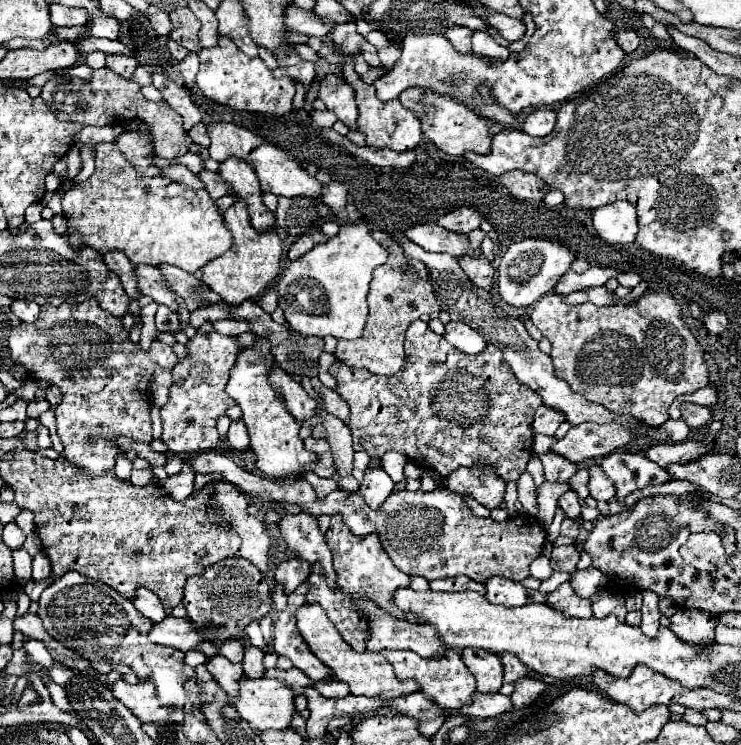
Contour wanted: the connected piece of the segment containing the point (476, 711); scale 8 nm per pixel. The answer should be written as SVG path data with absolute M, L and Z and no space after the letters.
M474 694L472 704L468 704L464 710L460 710L466 716L474 716L474 718L490 718L490 716L500 716L504 712L512 710L510 698L502 696L502 694Z

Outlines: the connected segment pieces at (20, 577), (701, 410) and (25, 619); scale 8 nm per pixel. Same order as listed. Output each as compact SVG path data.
M24 548L14 550L12 556L14 556L14 576L16 576L16 584L22 588L22 586L28 584L28 580L32 576L32 556Z
M682 404L682 418L692 430L700 430L710 422L710 410L700 404Z
M32 612L16 614L16 618L14 618L14 630L22 632L26 638L34 638L34 640L42 640L42 642L50 640L48 632L42 626L42 620L36 614L32 614Z

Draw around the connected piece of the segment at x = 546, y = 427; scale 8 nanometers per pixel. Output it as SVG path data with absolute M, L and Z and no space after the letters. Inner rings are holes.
M540 406L534 414L534 432L538 434L548 434L548 436L554 436L558 426L566 420L566 416L554 408L548 408L548 406Z

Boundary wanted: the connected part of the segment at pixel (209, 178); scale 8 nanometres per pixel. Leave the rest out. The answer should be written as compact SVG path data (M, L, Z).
M204 170L204 172L200 172L200 174L198 174L198 178L206 184L206 190L210 192L210 196L212 196L214 200L218 200L218 198L222 198L222 196L228 196L228 194L236 196L236 194L234 194L234 190L232 190L232 188L222 180L222 176L220 176L220 174L216 174L216 172Z

